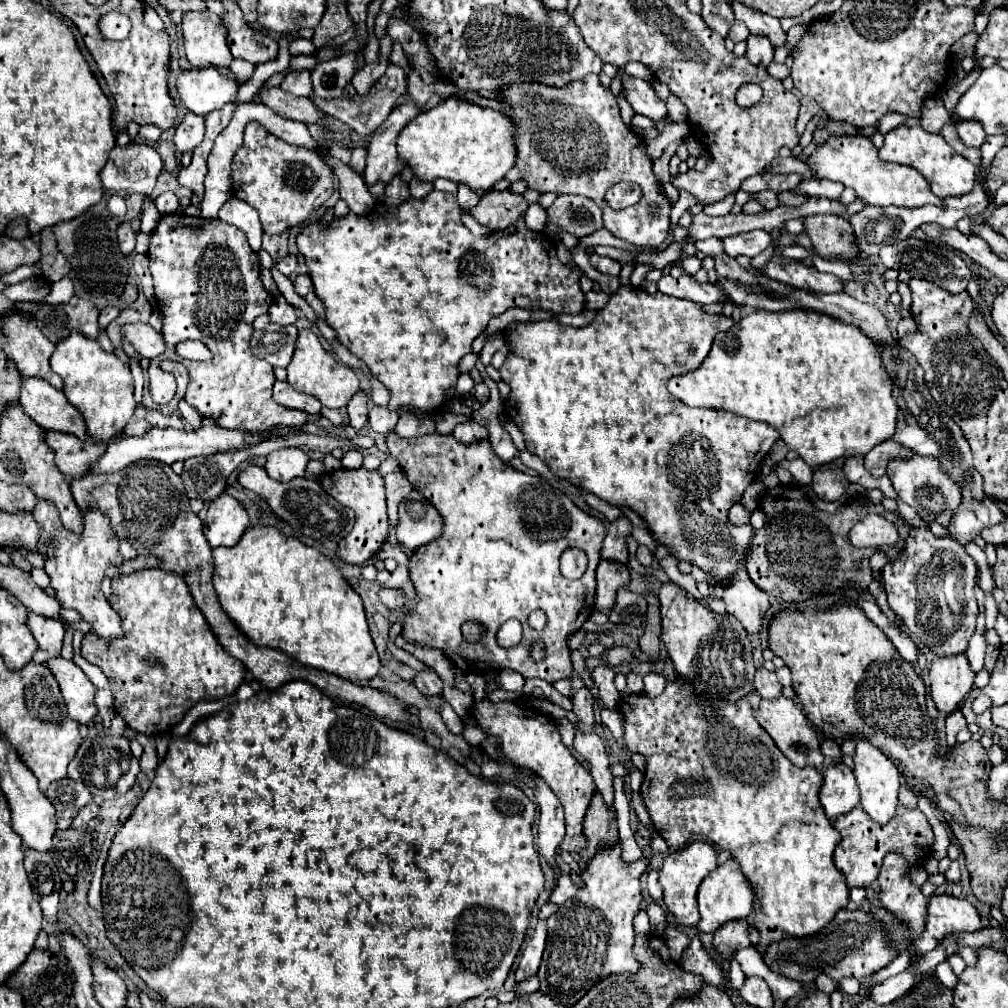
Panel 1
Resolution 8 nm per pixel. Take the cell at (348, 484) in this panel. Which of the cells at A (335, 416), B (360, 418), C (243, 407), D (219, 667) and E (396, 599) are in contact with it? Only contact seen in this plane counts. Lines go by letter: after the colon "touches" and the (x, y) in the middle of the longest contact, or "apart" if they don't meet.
A: apart
B: apart
C: apart
D: apart
E: apart

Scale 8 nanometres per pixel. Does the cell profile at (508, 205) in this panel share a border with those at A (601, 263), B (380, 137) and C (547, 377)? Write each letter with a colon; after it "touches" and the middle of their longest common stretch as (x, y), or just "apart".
A: apart
B: apart
C: apart

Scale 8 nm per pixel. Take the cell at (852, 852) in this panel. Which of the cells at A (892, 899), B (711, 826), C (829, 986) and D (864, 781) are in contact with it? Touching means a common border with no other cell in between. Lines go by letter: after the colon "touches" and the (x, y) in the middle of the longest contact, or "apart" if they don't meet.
A: touches (888, 853)
B: touches (833, 854)
C: apart
D: touches (877, 822)

